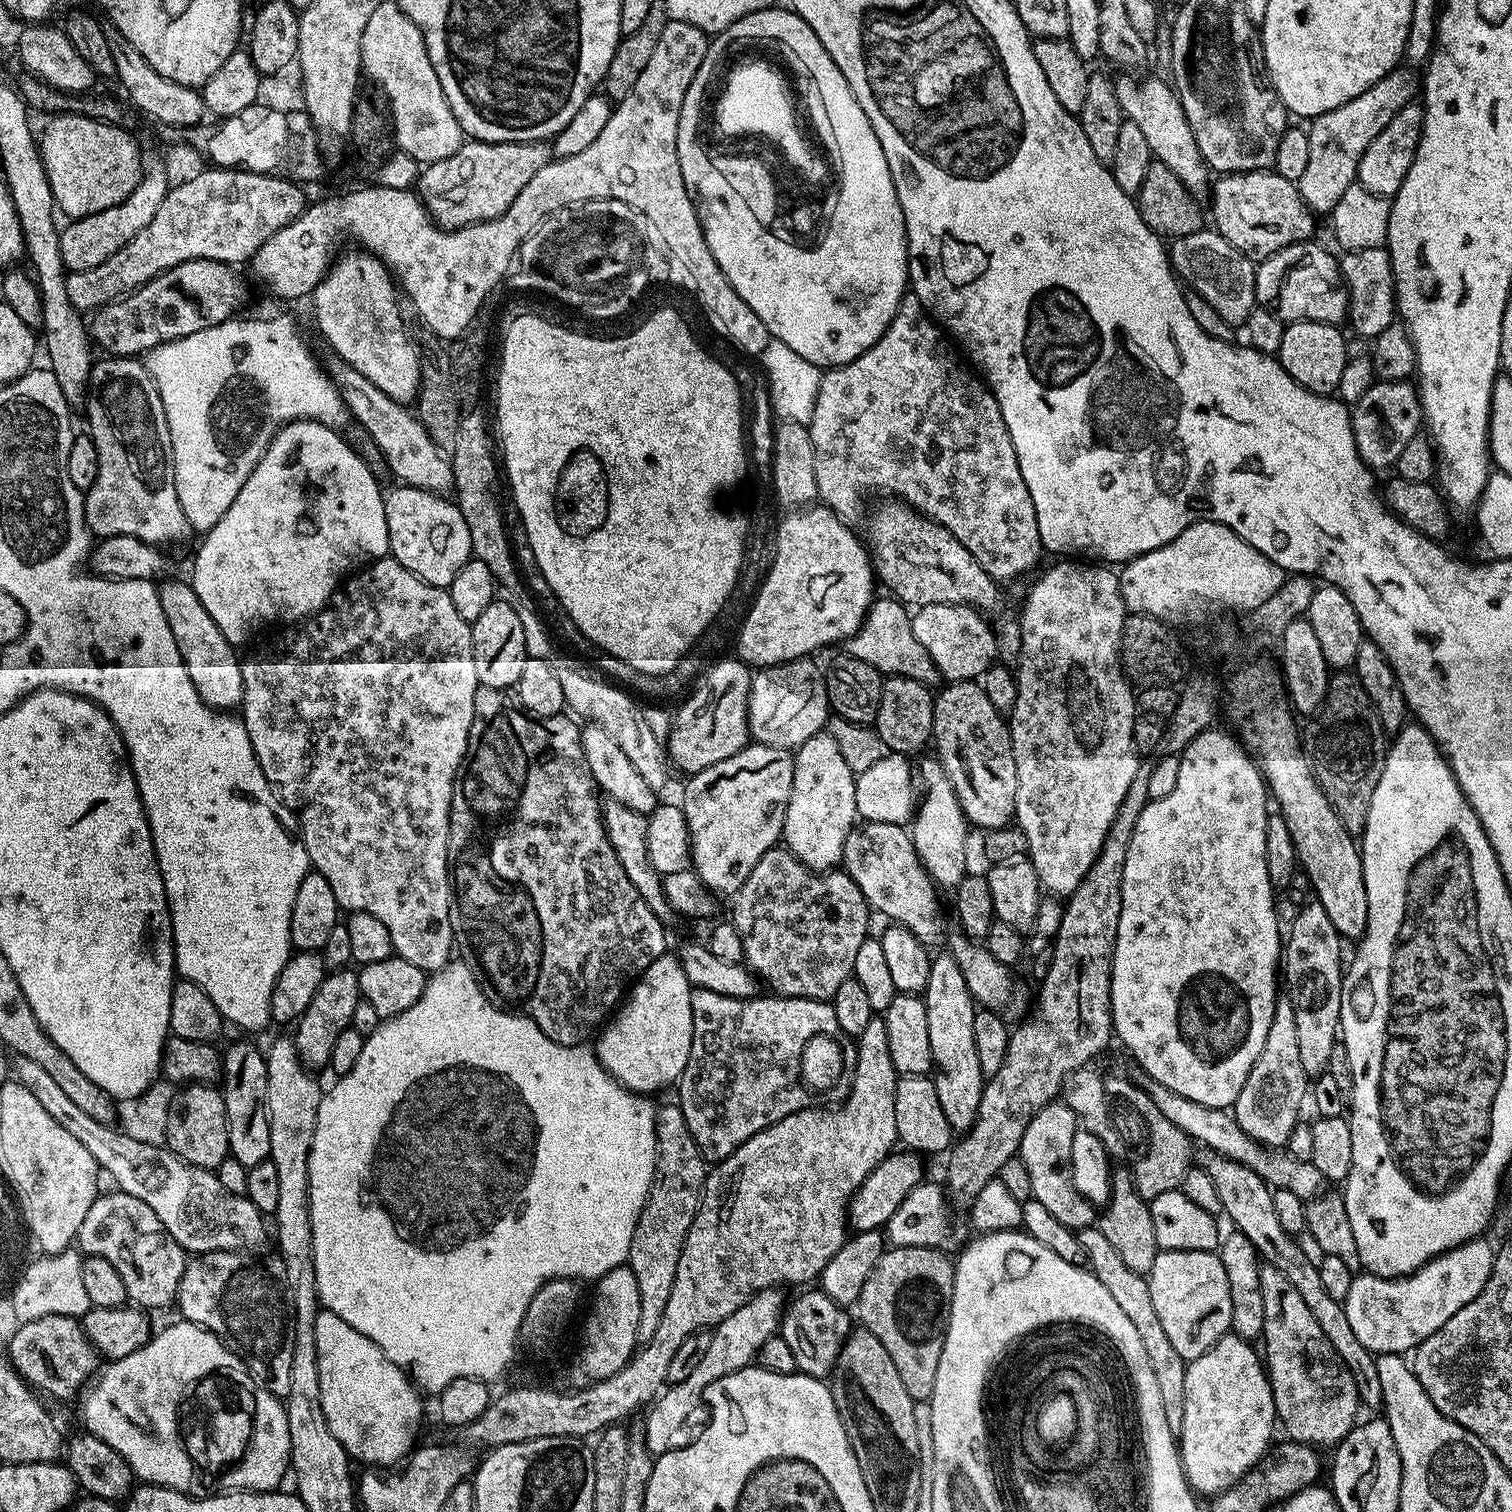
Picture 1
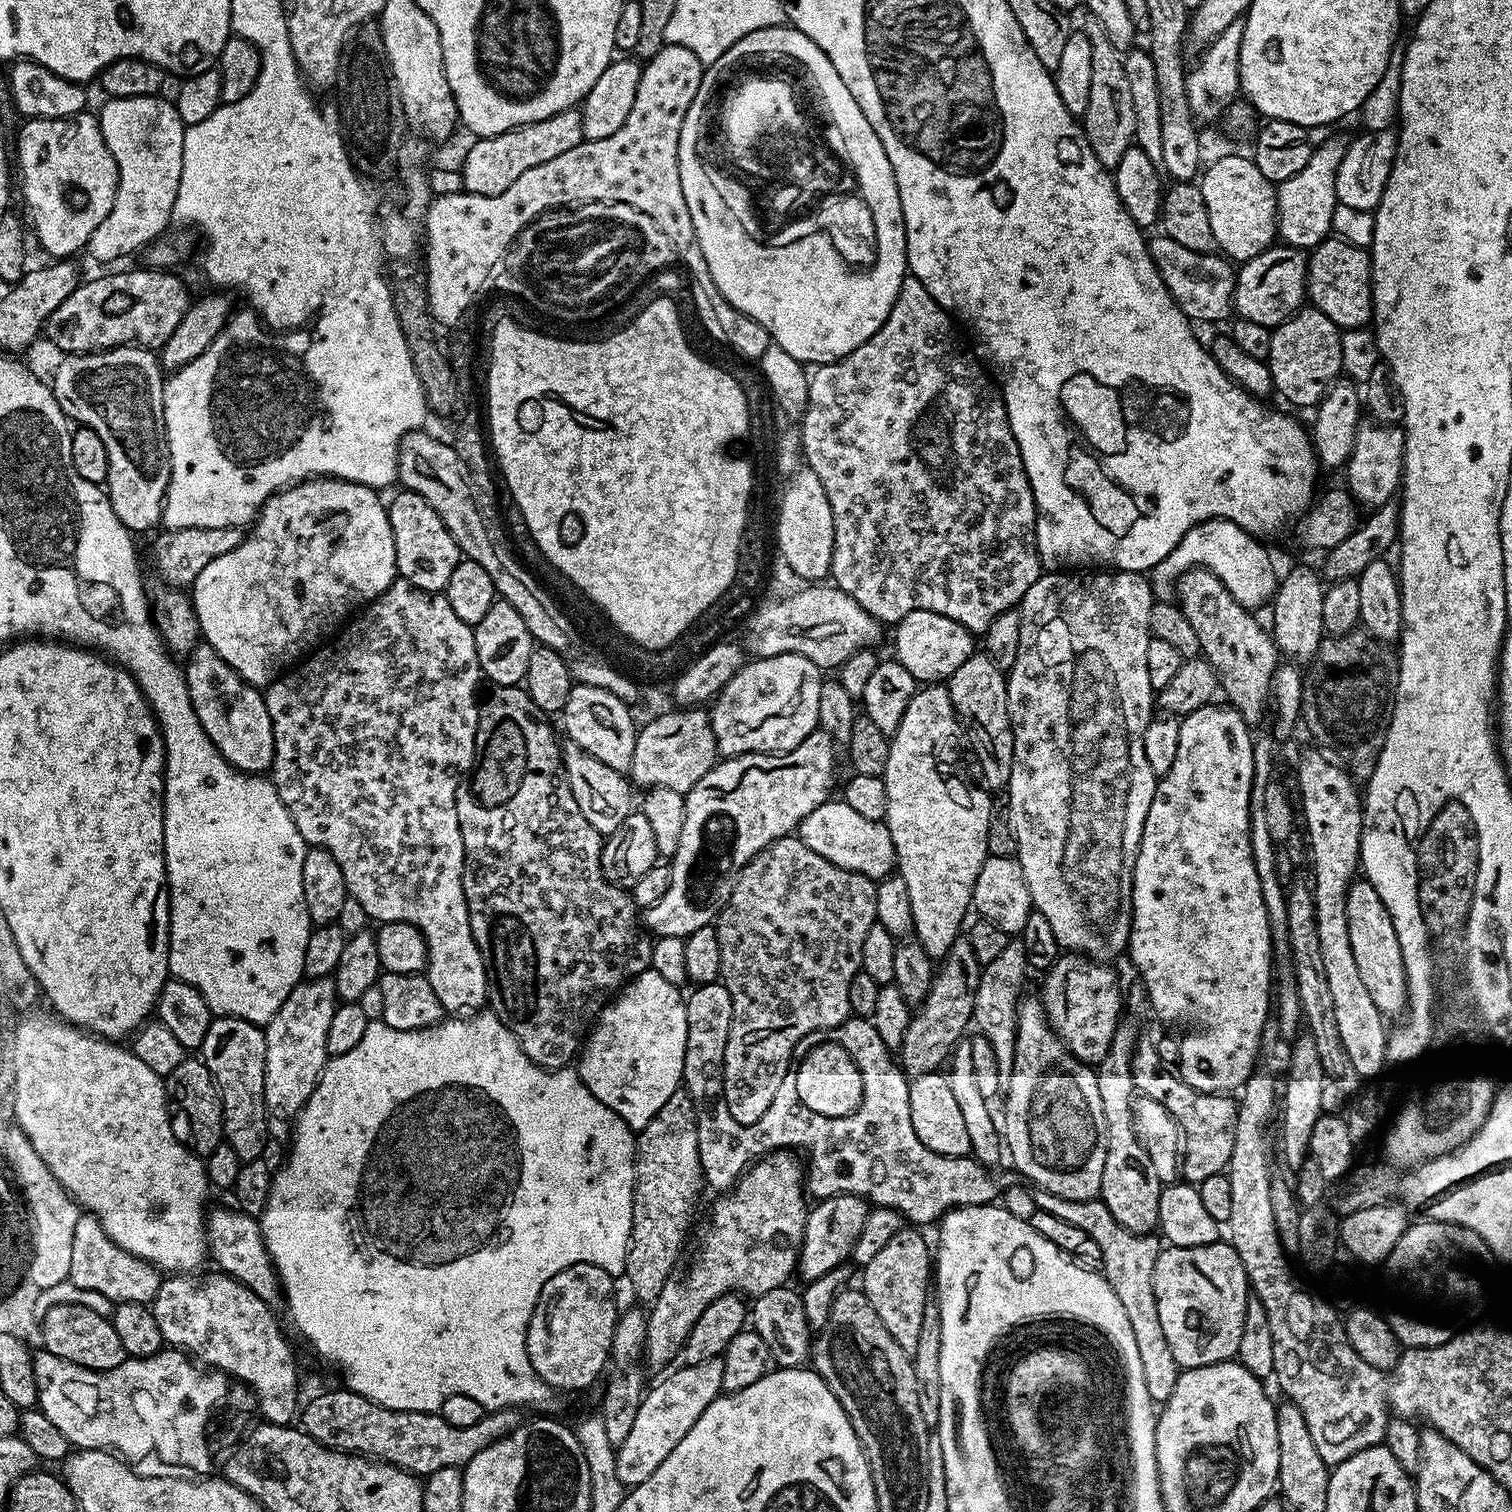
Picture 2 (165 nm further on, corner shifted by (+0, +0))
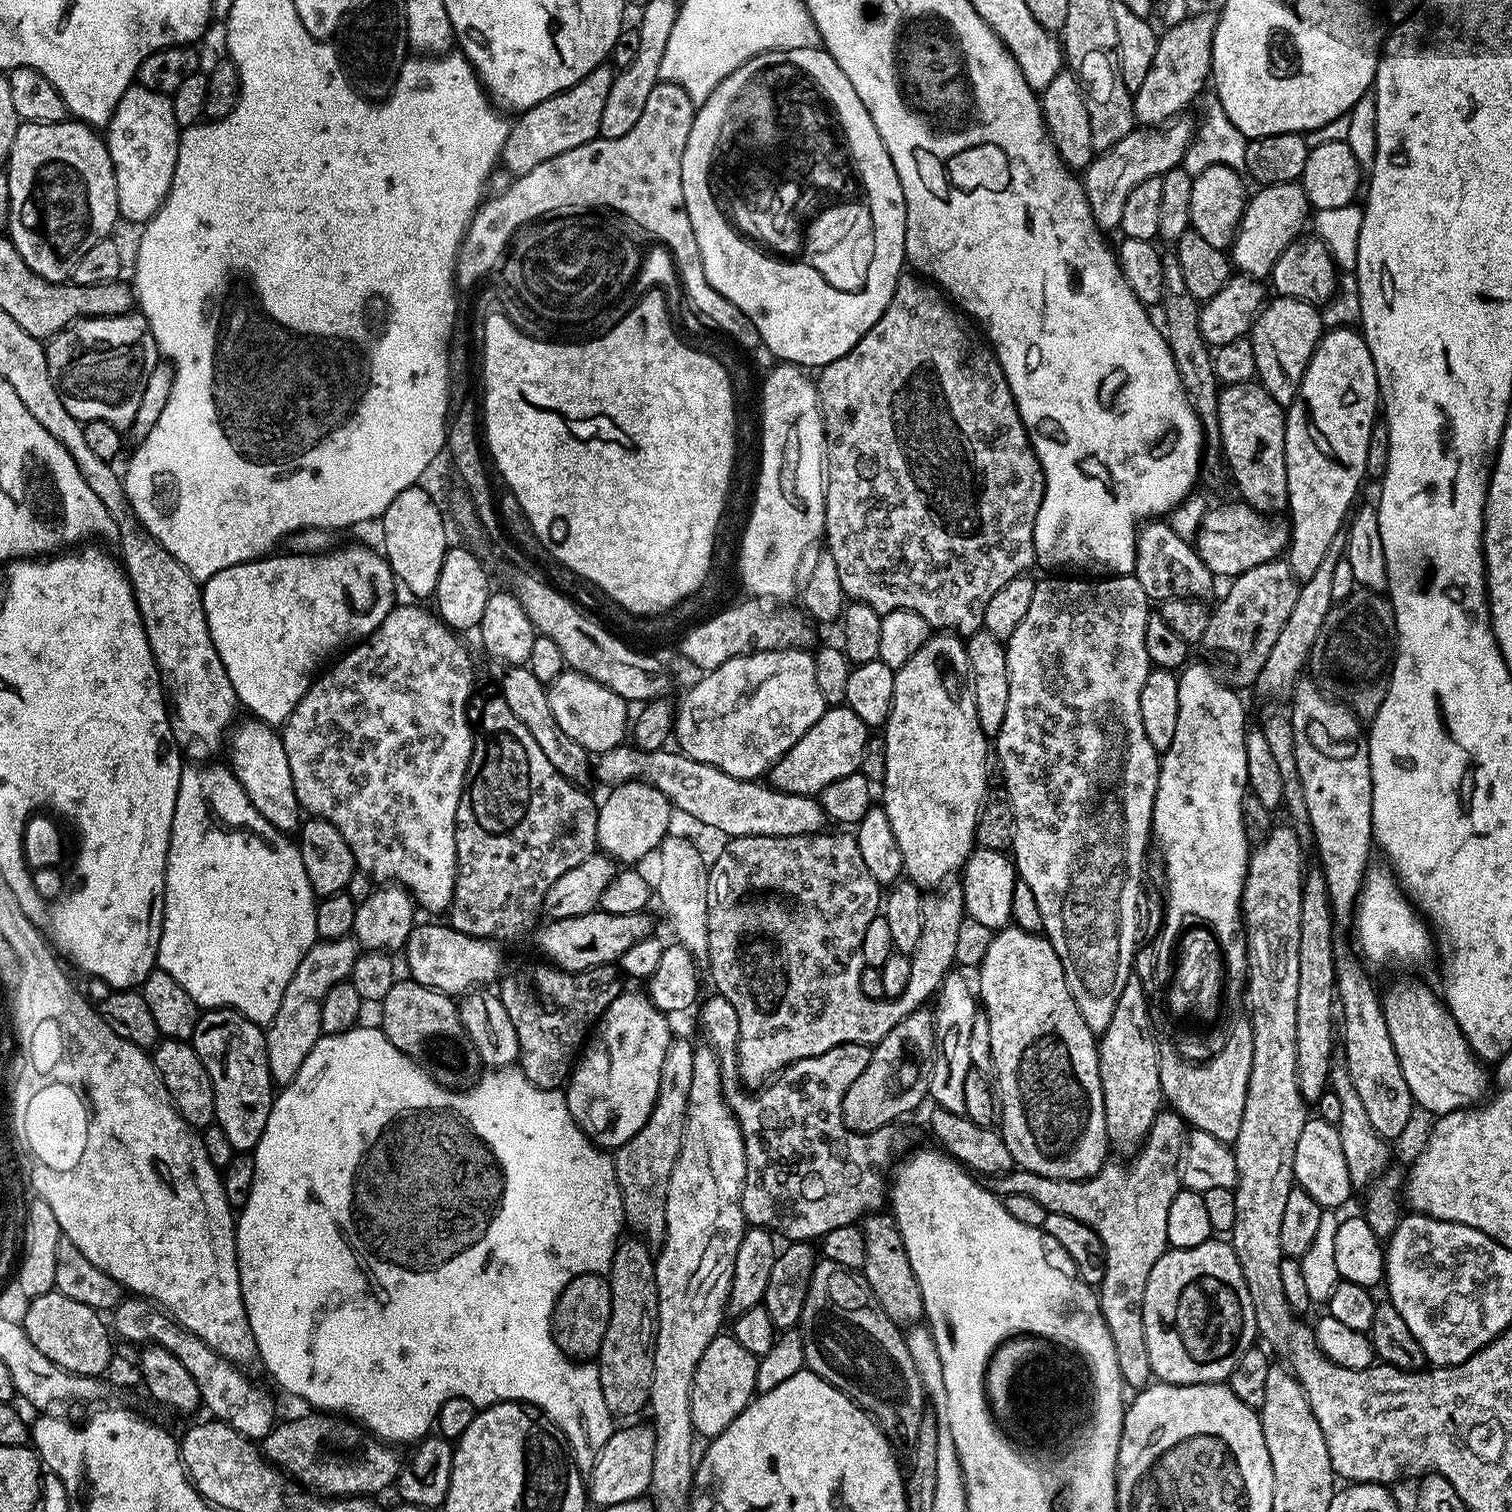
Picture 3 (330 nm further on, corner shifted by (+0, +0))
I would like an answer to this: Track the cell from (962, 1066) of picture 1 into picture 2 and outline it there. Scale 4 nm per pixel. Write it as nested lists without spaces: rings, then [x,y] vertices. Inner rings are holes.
[[[921,687],[910,698],[910,706],[906,706],[906,714],[902,714],[902,722],[898,726],[898,730],[891,733],[889,758],[886,759],[886,766],[882,775],[884,785],[886,786],[886,810],[888,811],[886,823],[890,830],[890,838],[894,842],[896,868],[898,869],[898,875],[906,882],[906,890],[910,890],[910,910],[914,910],[914,926],[912,927],[912,931],[915,939],[922,946],[922,950],[926,950],[926,954],[936,962],[943,960],[944,955],[950,950],[950,946],[954,946],[954,942],[962,934],[962,929],[969,919],[970,909],[972,908],[972,895],[974,894],[974,882],[978,882],[978,870],[982,870],[985,860],[989,857],[988,831],[990,830],[990,818],[994,811],[992,800],[987,796],[989,793],[983,787],[980,787],[981,789],[971,788],[963,780],[964,768],[960,765],[960,740],[962,744],[962,725],[956,716],[954,706],[950,702],[950,694],[947,687]]]

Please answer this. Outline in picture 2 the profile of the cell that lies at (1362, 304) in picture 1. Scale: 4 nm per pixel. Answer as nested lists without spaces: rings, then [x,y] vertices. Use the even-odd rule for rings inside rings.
[[[1339,238],[1323,240],[1317,248],[1311,249],[1308,258],[1307,299],[1311,307],[1317,308],[1330,322],[1342,330],[1367,329],[1372,324],[1372,258],[1365,249],[1354,246]]]

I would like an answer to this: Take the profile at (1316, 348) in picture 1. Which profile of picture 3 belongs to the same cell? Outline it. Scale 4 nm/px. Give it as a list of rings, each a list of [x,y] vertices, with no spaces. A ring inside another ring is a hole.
[[[1276,296],[1261,308],[1250,333],[1254,346],[1255,379],[1264,387],[1266,394],[1274,398],[1274,402],[1285,406],[1294,402],[1310,358],[1316,353],[1325,331],[1321,309],[1317,305],[1307,304],[1305,300]]]

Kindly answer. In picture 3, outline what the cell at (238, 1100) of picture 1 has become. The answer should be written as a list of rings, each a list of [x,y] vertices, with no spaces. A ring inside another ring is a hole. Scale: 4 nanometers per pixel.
[[[214,1008],[205,1011],[194,1026],[191,1046],[198,1054],[202,1066],[206,1066],[206,1074],[214,1090],[215,1123],[221,1128],[226,1138],[230,1138],[233,1153],[252,1152],[258,1138],[262,1138],[262,1130],[266,1130],[266,1118],[270,1118],[274,1099],[274,1081],[270,1066],[267,1064],[267,1038],[265,1029],[248,1020],[241,1012],[231,1008]]]

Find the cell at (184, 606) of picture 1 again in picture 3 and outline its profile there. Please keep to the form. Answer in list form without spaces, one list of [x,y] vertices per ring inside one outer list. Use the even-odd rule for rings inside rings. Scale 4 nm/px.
[[[241,719],[227,737],[227,763],[235,772],[242,790],[246,790],[254,810],[258,810],[258,814],[262,814],[262,818],[280,832],[295,833],[302,823],[302,809],[294,794],[294,778],[290,778],[290,762],[286,758],[281,733],[263,720],[247,719]]]

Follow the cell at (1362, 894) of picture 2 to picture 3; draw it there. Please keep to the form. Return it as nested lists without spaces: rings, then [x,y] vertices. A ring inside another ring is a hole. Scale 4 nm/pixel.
[[[1396,980],[1392,984],[1392,993],[1383,997],[1382,1007],[1386,1030],[1390,1030],[1390,1042],[1394,1042],[1398,1066],[1402,1066],[1402,1078],[1406,1078],[1406,1086],[1410,1086],[1412,1102],[1417,1109],[1425,1108],[1426,1111],[1433,1112],[1433,1117],[1439,1118],[1447,1112],[1457,1112],[1459,1108],[1473,1107],[1477,1101],[1489,1095],[1489,1069],[1488,1072],[1484,1069],[1487,1067],[1466,1042],[1464,1029],[1458,1026],[1447,1004],[1437,993],[1435,996],[1426,985],[1419,984],[1416,980]]]

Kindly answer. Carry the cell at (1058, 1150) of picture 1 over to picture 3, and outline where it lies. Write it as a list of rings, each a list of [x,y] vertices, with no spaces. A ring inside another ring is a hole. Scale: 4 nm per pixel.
[[[1015,926],[1001,928],[995,933],[990,942],[990,950],[986,950],[986,958],[980,963],[980,988],[978,984],[978,1000],[982,1011],[989,1018],[990,1024],[990,1054],[993,1058],[994,1088],[998,1093],[998,1131],[1004,1137],[1013,1161],[1023,1171],[1042,1174],[1046,1178],[1062,1178],[1063,1180],[1085,1180],[1094,1174],[1109,1159],[1110,1145],[1106,1130],[1106,1114],[1104,1113],[1104,1095],[1100,1081],[1100,1054],[1097,1037],[1086,1026],[1086,1018],[1076,1005],[1070,986],[1066,982],[1066,974],[1054,946],[1043,935],[1027,932]]]

